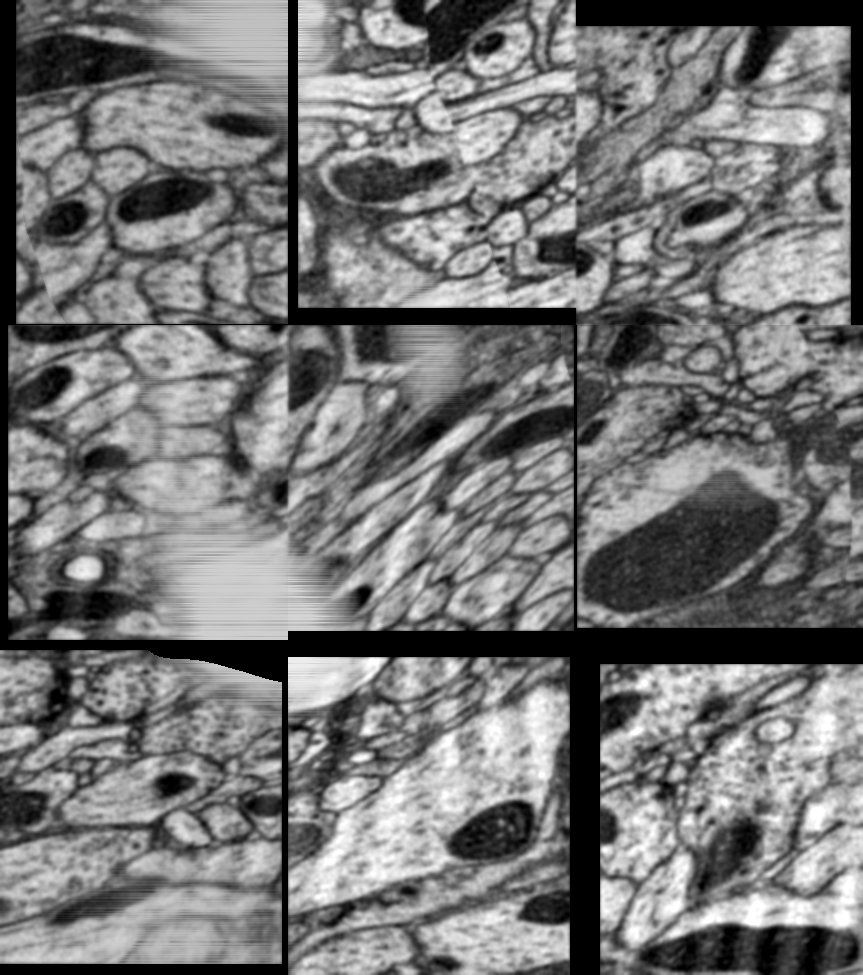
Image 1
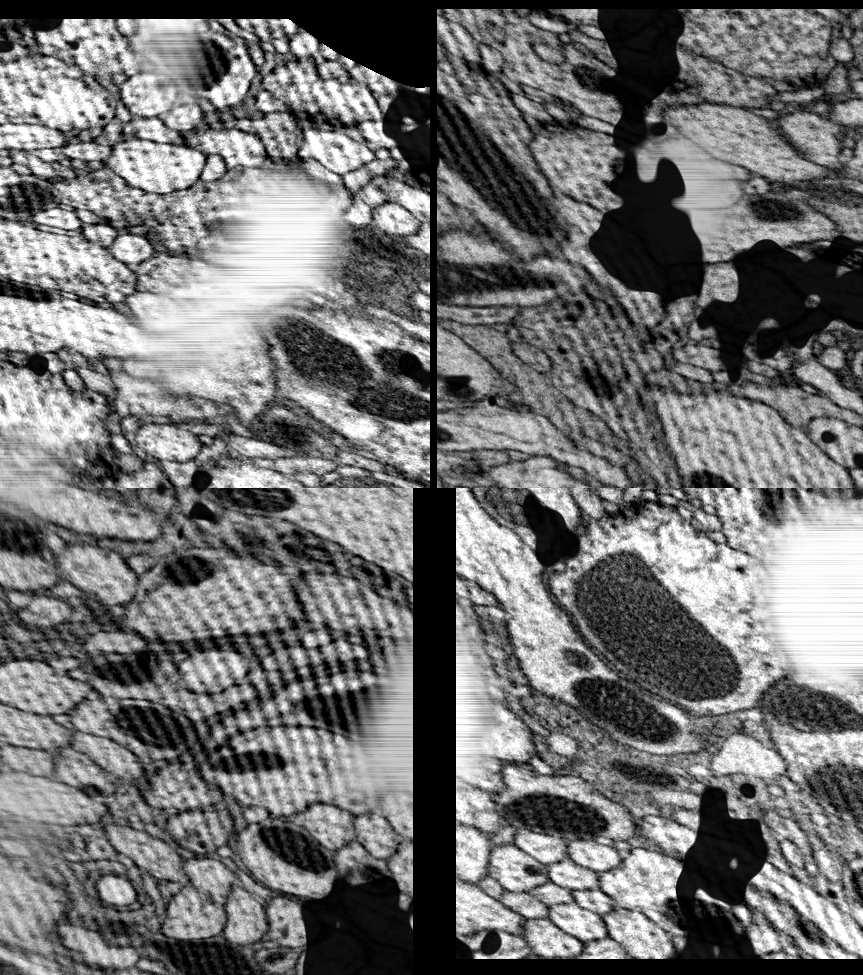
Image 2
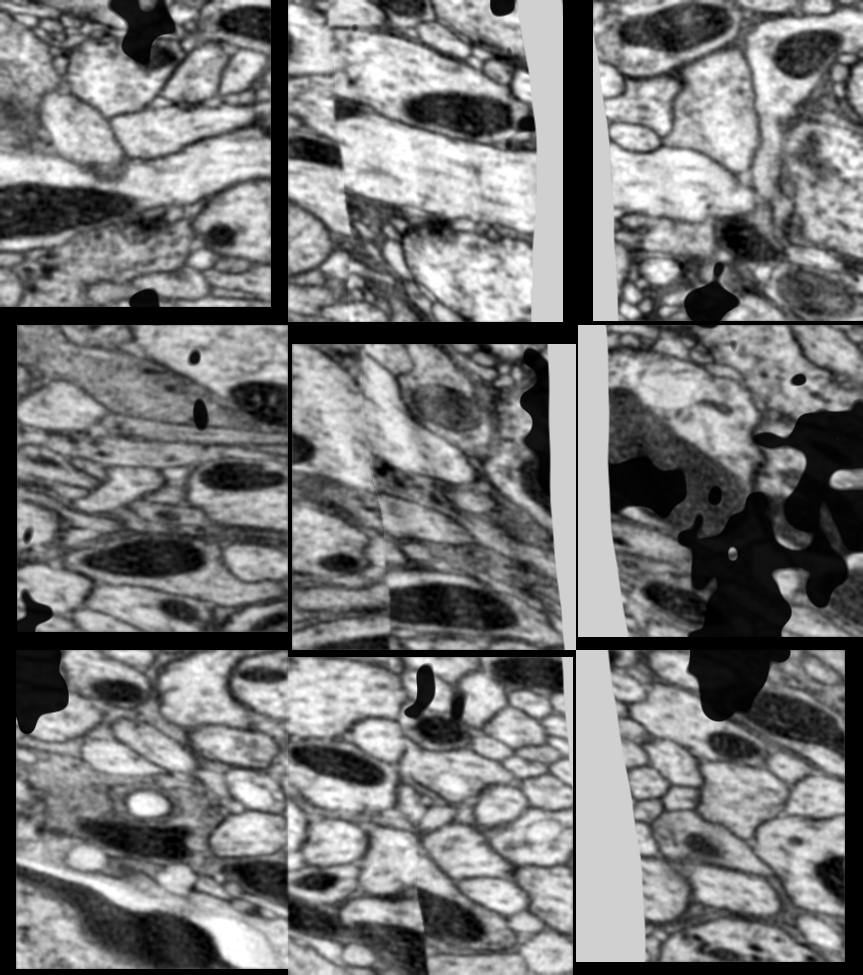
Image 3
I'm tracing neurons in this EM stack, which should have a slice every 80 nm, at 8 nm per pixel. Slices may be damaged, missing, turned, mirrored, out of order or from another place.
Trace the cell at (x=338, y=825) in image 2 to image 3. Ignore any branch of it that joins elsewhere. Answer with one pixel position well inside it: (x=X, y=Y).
(x=387, y=738)

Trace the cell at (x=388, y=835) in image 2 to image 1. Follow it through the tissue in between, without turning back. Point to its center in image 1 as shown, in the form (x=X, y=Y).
(x=69, y=173)

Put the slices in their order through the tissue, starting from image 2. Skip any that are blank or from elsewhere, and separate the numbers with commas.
2, 1, 3

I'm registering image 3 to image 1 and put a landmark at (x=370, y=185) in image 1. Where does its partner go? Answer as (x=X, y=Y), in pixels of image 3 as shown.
(x=696, y=34)

